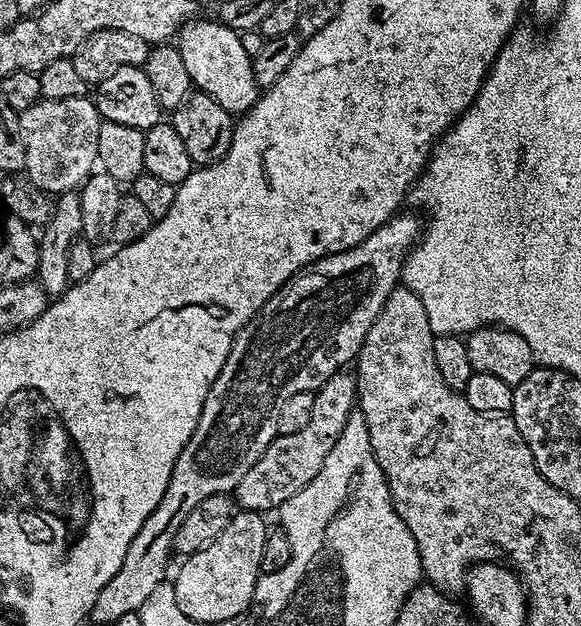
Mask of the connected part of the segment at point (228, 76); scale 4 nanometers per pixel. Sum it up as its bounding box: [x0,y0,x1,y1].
[176,19,260,115]

